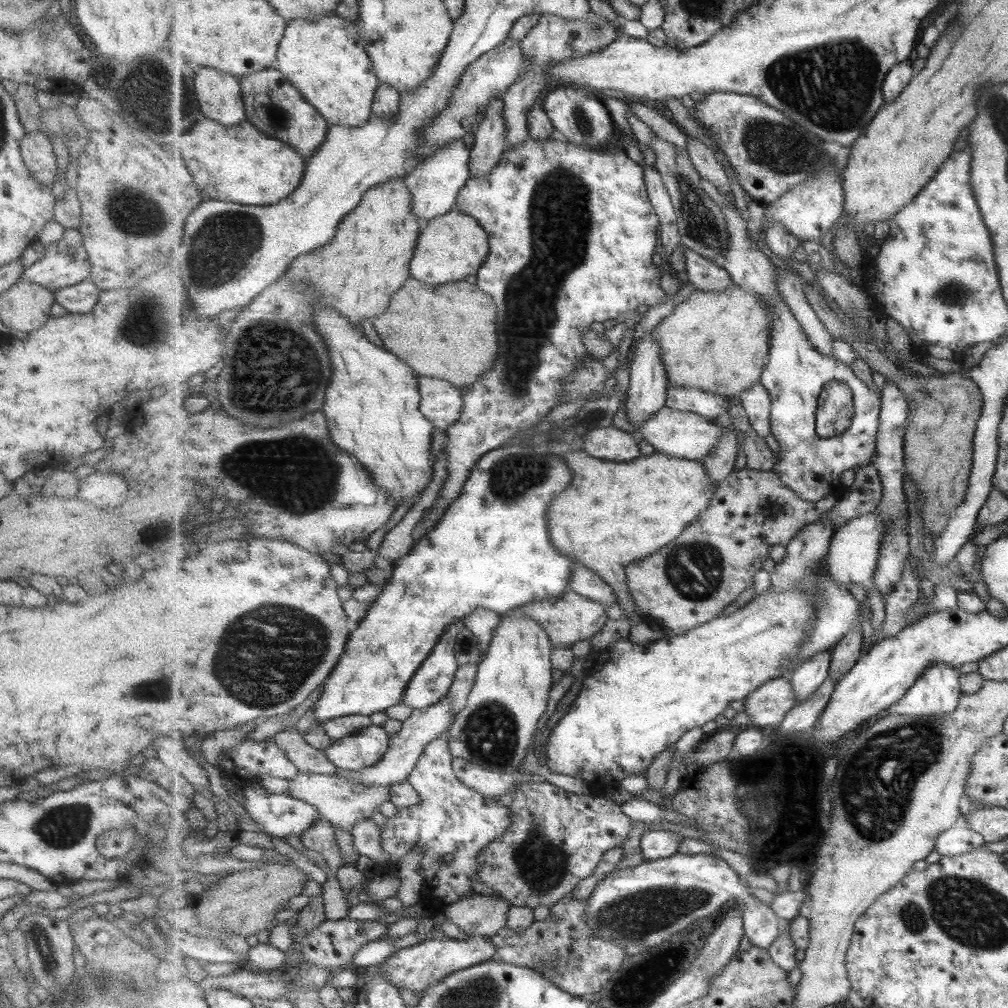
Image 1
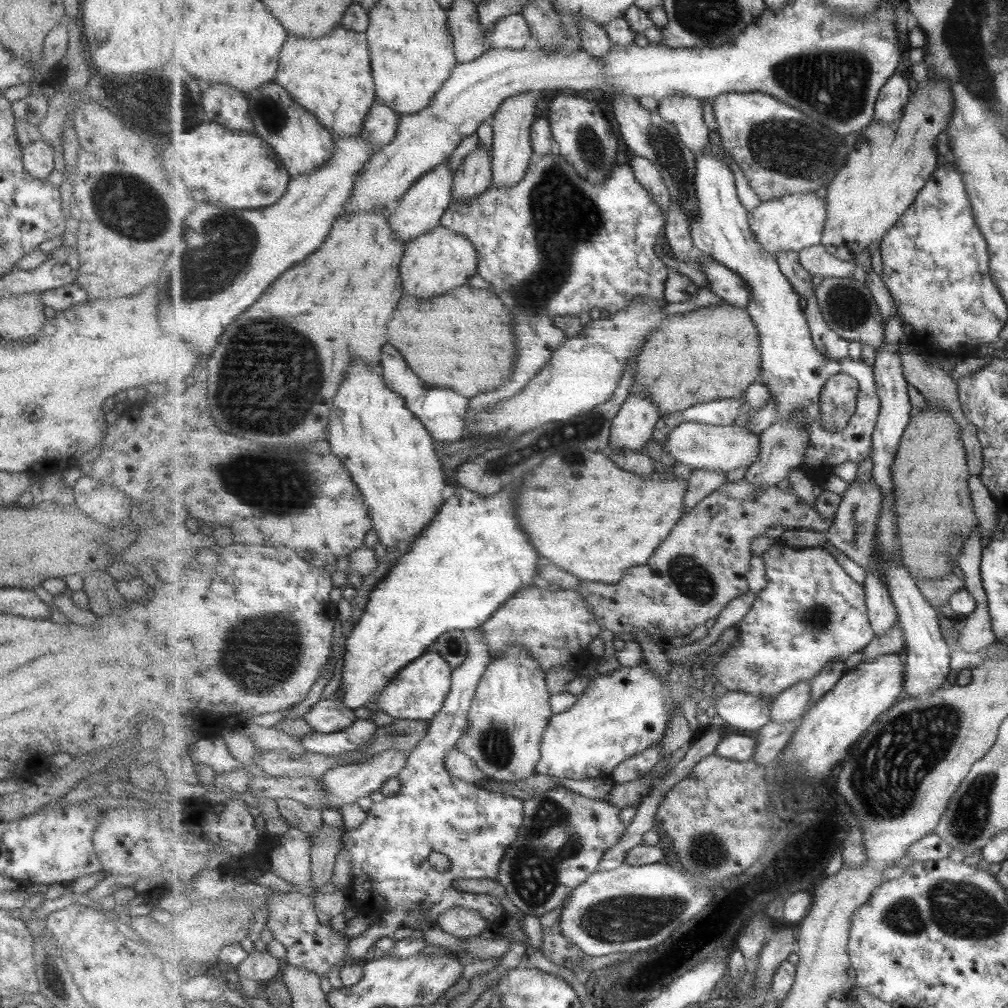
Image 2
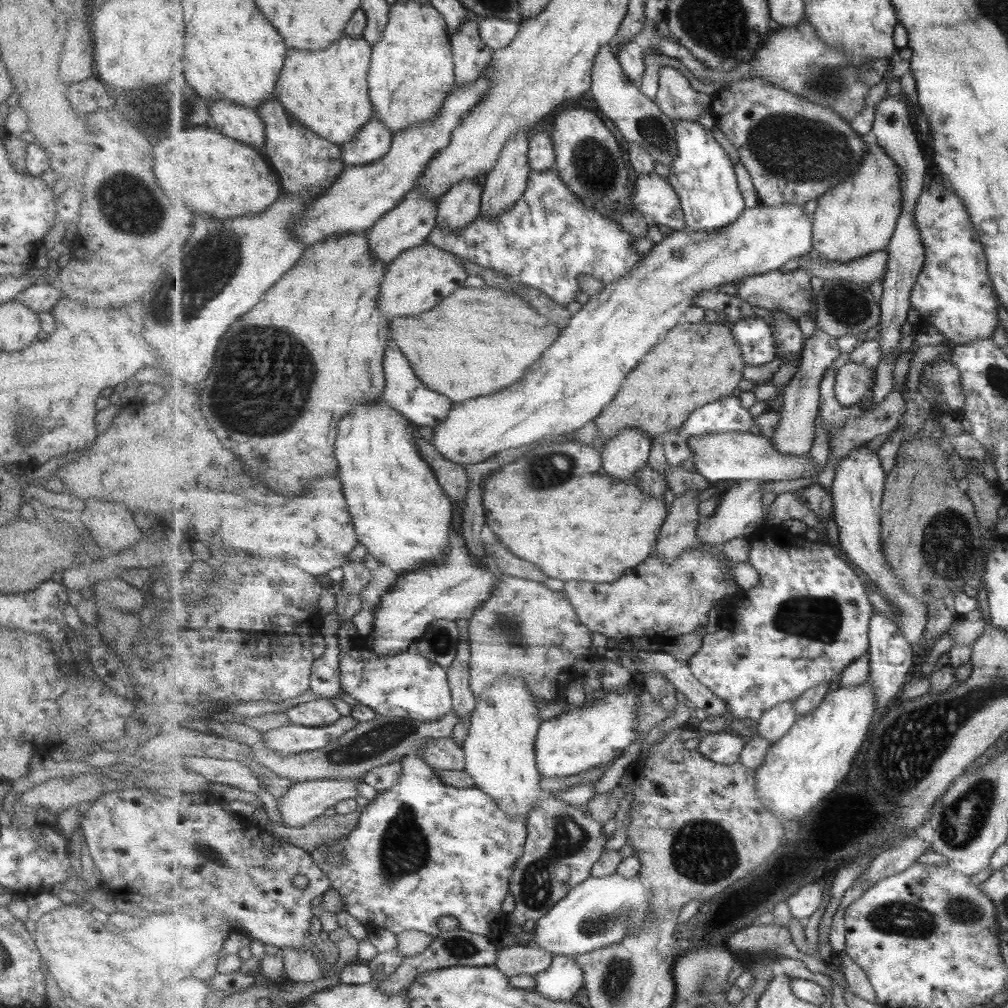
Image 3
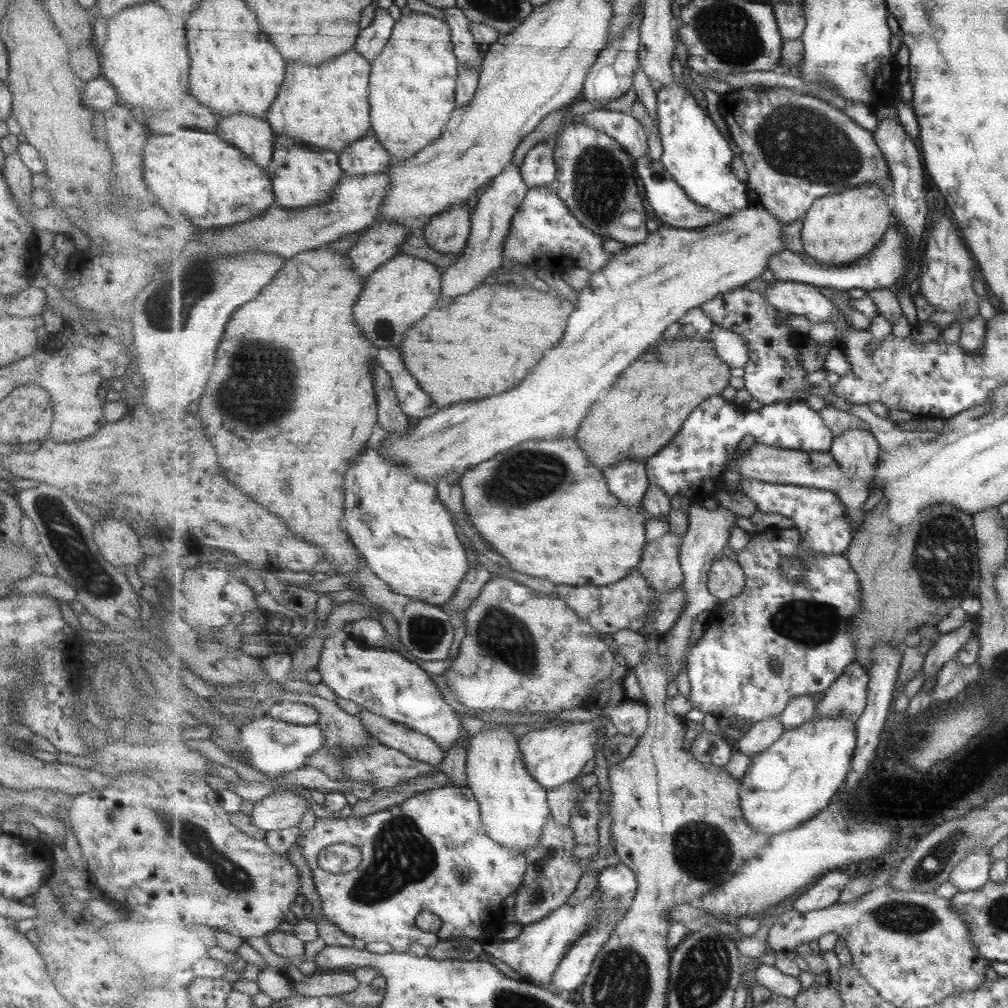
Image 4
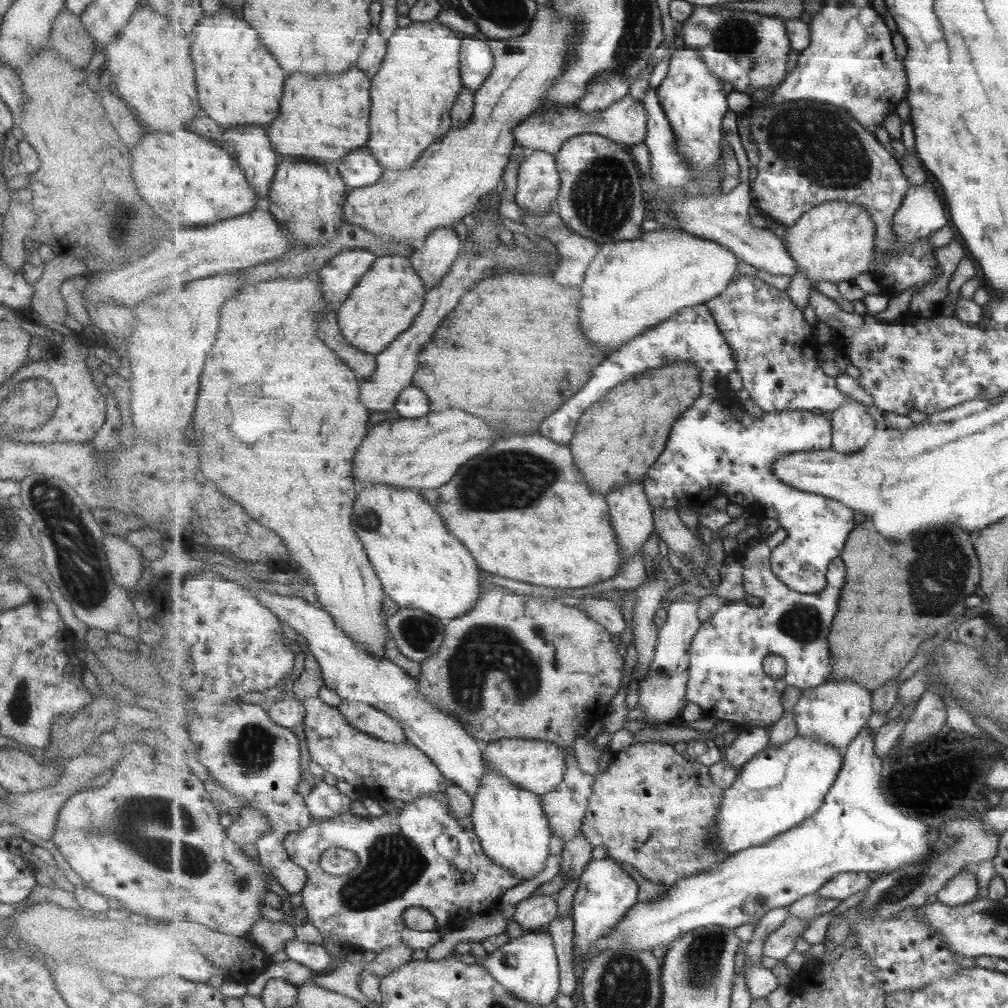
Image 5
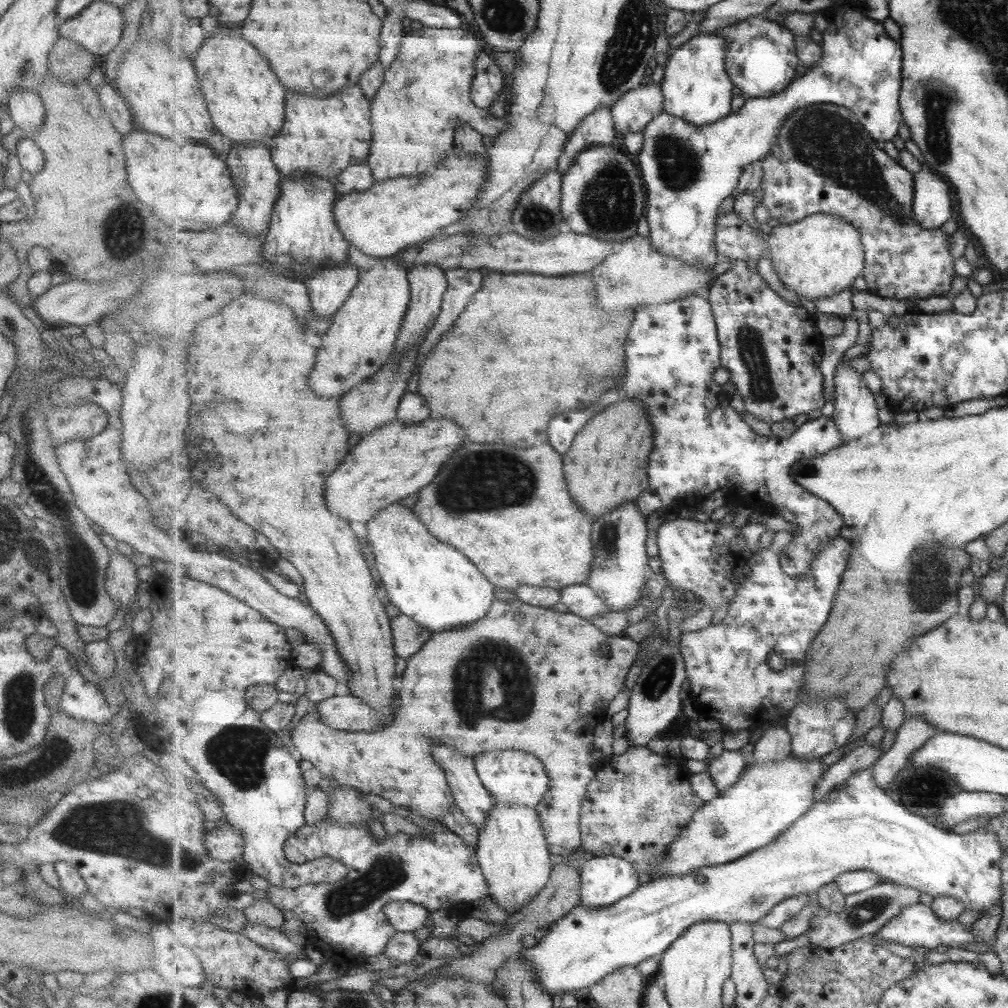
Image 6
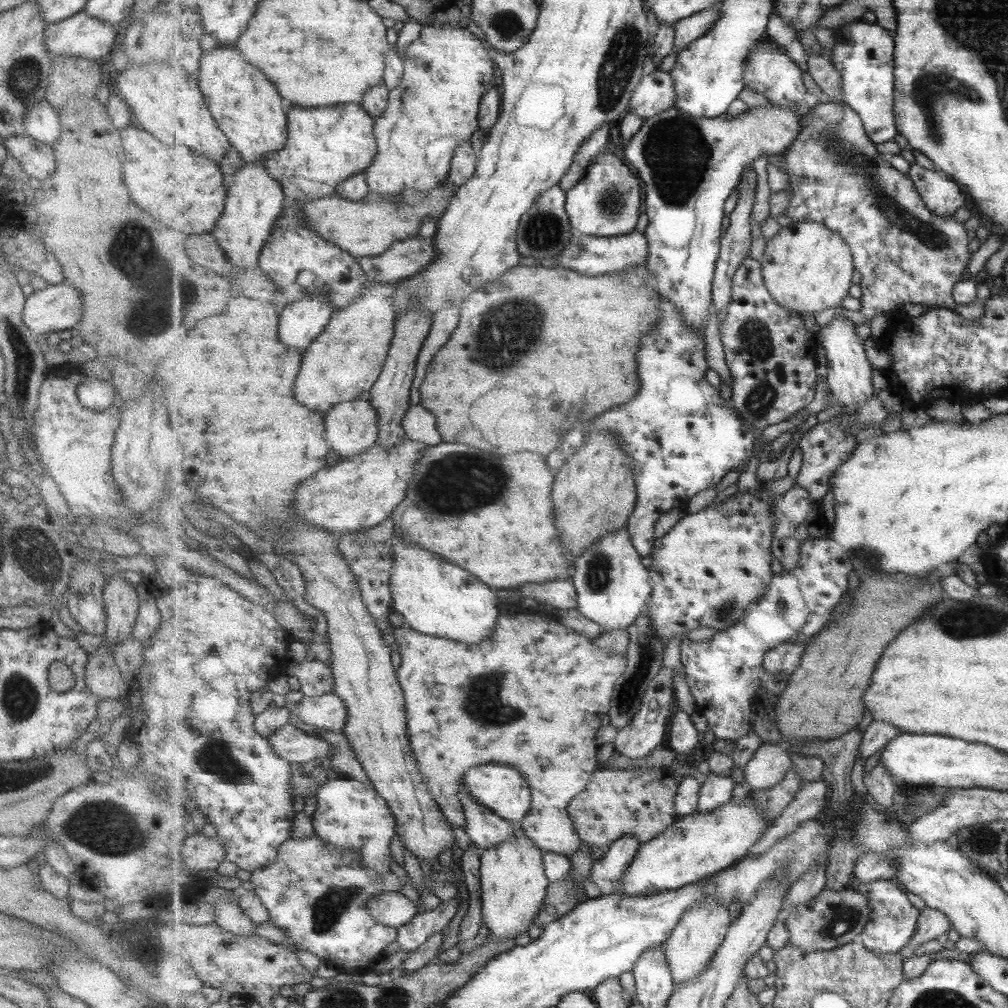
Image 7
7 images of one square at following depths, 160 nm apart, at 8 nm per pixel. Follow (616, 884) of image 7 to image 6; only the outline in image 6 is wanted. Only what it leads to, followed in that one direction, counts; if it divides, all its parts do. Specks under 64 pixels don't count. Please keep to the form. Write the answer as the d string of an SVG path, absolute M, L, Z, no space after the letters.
M593 857L581 866L581 905L608 907L631 897L639 888L639 871L625 858Z

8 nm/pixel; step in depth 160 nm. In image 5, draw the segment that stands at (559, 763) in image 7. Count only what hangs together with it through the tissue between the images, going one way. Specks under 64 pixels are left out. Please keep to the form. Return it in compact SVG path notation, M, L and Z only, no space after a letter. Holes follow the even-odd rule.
M494 586L483 592L481 604L474 611L465 614L463 617L452 619L447 622L446 635L440 649L431 656L428 656L420 666L420 675L418 678L418 691L428 698L435 708L442 712L450 714L453 718L468 726L468 730L474 734L474 738L481 742L482 745L492 743L501 739L521 738L545 740L554 742L560 748L564 748L566 752L566 762L568 762L566 773L564 774L561 784L552 793L542 796L543 809L546 812L547 819L550 820L551 831L553 836L565 841L565 843L573 841L577 835L582 832L583 822L586 818L587 807L589 806L590 796L594 793L596 785L596 777L583 772L577 764L577 754L575 754L575 740L577 740L582 726L594 724L601 721L605 714L608 714L611 701L619 694L619 690L623 688L623 678L625 678L625 658L619 654L619 646L613 642L610 630L606 626L599 624L587 612L579 606L568 606L561 600L546 600L545 598L533 598L532 596L522 596L516 594L503 586ZM319 696L308 698L303 703L308 712L304 727L310 758L321 765L325 772L336 776L338 781L351 784L359 795L377 799L380 797L400 799L406 804L418 798L425 798L430 794L446 793L448 778L438 773L438 770L431 763L430 757L420 748L411 743L397 745L392 742L385 742L384 740L372 737L366 732L361 732L357 728L353 728L338 707L327 704Z

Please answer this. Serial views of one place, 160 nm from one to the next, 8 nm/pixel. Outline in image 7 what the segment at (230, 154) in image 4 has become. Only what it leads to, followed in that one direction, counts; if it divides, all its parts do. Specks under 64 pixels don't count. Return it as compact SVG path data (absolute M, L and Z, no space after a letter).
M133 124L120 129L121 148L123 148L123 182L129 190L131 200L149 216L159 220L163 226L173 230L183 230L188 235L211 233L226 209L228 186L225 187L223 174L217 166L217 161L207 160L197 156L187 146L163 146L159 140L147 134L141 128L133 128Z

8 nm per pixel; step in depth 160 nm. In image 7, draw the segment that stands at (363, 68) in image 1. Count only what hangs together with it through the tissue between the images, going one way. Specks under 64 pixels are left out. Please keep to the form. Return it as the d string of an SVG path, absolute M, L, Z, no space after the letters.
M357 102L342 105L331 105L328 107L297 108L288 106L289 138L285 148L270 153L264 159L266 169L270 175L282 183L283 192L293 200L316 201L325 197L336 196L339 184L356 174L365 173L373 164L378 153L378 142L376 139L376 121Z

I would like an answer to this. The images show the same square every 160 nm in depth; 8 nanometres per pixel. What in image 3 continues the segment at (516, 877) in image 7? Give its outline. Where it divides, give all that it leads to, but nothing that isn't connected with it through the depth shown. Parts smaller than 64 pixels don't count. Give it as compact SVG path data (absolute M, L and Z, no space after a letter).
M508 676L500 680L478 698L478 705L472 713L472 727L462 748L466 754L466 771L475 779L476 787L489 794L503 811L507 811L507 815L511 815L511 819L529 815L545 796L536 761L536 742L543 722L537 715L540 708L521 677Z

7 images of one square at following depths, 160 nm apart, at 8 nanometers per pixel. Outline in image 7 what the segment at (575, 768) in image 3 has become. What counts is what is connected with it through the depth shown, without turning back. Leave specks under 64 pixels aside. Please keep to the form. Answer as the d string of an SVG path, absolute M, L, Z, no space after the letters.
M489 763L470 768L462 778L470 796L479 804L510 822L522 822L531 811L532 798L530 782L514 767L502 763Z

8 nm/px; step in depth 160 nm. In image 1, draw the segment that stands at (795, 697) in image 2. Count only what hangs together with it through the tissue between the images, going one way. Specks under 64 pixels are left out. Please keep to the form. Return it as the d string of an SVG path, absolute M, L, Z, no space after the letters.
M832 650L820 652L811 660L798 666L789 678L796 694L796 704L809 700L821 685L830 678Z

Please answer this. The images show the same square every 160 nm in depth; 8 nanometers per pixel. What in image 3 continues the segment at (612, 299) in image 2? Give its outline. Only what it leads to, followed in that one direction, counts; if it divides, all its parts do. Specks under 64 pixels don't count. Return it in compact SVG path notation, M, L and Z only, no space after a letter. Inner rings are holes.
M551 168L545 172L532 171L527 192L513 210L502 214L501 217L488 216L485 219L480 215L473 224L458 232L437 227L427 242L442 247L443 250L449 250L457 257L470 260L480 267L490 268L508 276L510 281L542 290L565 306L569 302L575 302L575 294L579 292L579 276L589 274L607 286L633 271L644 257L634 249L634 242L637 240L639 236L623 230L620 223L615 222L610 215L586 206L586 203L563 182L557 169ZM655 171L639 174L633 185L634 209L642 212L651 225L662 224L674 231L687 228L686 214L674 186Z

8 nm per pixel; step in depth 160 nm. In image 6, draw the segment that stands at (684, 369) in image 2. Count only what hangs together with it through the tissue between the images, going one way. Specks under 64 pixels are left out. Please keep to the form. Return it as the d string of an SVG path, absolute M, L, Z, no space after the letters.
M629 399L615 403L583 427L582 432L575 438L571 450L564 456L564 470L571 496L580 509L585 514L590 514L595 521L604 514L617 510L623 504L637 502L639 496L650 487L648 470L654 449L654 426L648 416L647 405L641 401Z

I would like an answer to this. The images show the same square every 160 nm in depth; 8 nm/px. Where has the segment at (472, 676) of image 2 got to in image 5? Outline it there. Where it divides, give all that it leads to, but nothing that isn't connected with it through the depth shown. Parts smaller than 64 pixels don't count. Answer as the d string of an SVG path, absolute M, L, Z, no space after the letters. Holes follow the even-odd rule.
M445 792L406 803L399 814L383 814L376 818L344 813L329 819L313 819L307 829L288 835L285 842L287 854L292 862L308 872L301 904L308 914L307 920L321 931L323 937L377 955L385 952L388 946L399 943L405 943L413 950L428 952L442 939L443 933L459 931L465 921L497 911L497 901L503 893L525 882L487 856L475 831L472 816L455 818ZM333 847L353 851L359 857L360 866L350 875L335 877L325 874L319 866L319 860L326 850ZM411 907L424 908L436 916L438 930L421 932L407 928L402 914Z

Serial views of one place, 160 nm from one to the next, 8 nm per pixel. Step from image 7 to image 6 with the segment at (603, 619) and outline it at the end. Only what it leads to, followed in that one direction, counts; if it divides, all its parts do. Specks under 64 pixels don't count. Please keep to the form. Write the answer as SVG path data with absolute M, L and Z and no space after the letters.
M637 502L623 504L594 522L594 562L586 583L596 590L611 612L634 608L643 598L643 586L648 584L647 520Z

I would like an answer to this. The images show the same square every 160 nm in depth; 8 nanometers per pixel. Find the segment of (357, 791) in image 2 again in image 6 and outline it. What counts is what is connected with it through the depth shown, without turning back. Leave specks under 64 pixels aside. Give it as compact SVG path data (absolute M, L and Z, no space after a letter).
M220 825L207 832L207 853L211 858L229 864L235 858L243 856L245 839L243 834L235 831L233 825Z

